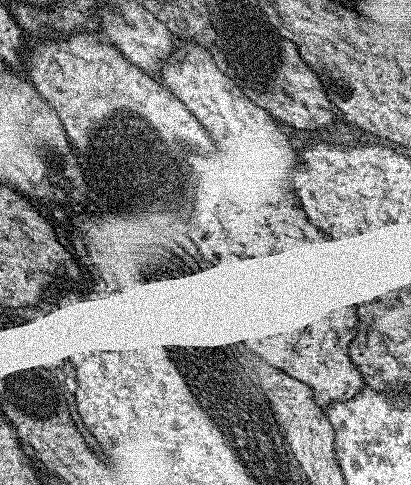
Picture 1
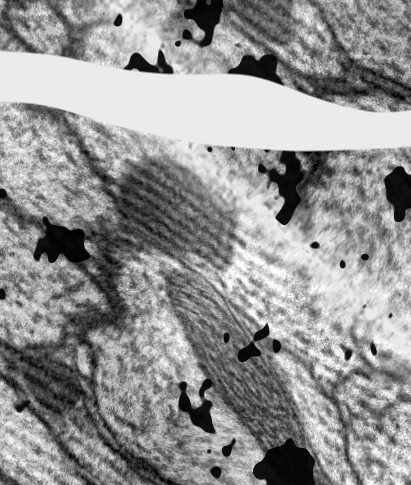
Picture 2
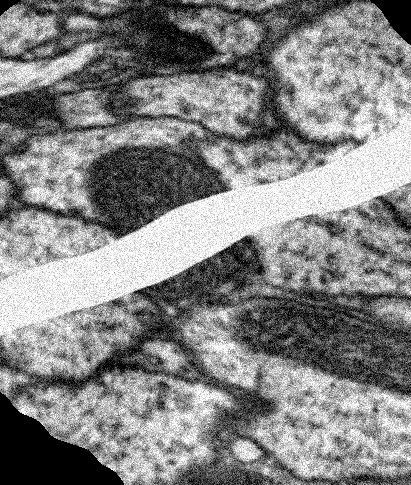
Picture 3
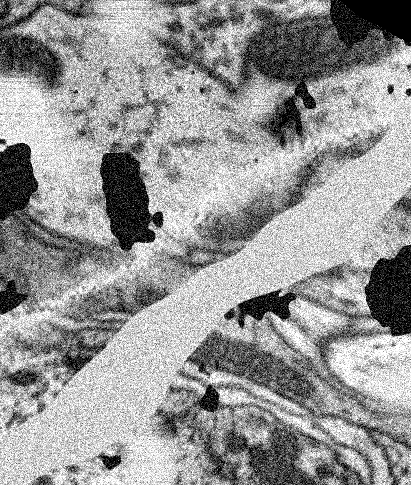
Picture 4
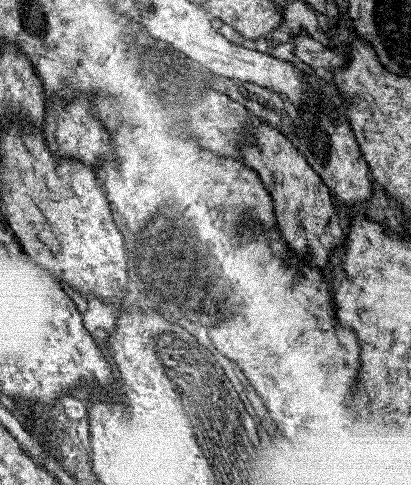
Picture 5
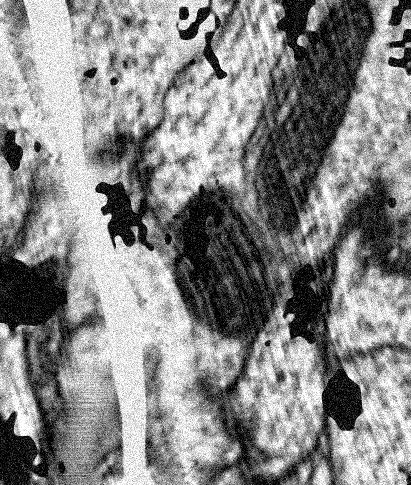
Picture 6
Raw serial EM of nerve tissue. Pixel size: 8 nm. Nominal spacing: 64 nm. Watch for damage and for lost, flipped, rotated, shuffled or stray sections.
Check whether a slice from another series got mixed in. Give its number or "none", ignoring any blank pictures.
4

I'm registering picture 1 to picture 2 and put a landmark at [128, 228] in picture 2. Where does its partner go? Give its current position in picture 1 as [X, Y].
[97, 205]

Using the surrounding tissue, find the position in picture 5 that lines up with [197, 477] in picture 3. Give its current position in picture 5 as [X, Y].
[22, 396]

